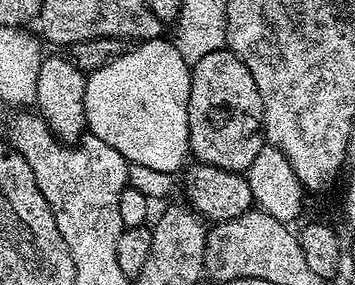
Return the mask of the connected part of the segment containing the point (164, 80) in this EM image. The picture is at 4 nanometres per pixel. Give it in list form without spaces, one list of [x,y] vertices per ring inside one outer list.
[[[161,37],[137,42],[133,51],[132,48],[125,49],[122,57],[114,57],[110,65],[102,65],[102,69],[87,76],[86,121],[90,134],[98,137],[98,141],[106,141],[110,149],[118,149],[118,153],[122,153],[129,165],[158,169],[162,173],[172,175],[176,170],[179,172],[190,159],[188,106],[192,69],[182,57],[182,53],[178,53],[175,42],[167,43],[166,40],[167,38]]]

